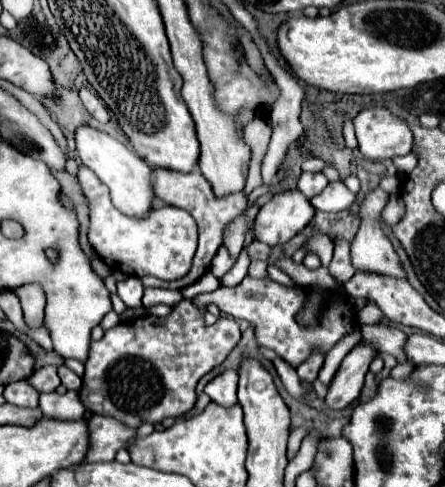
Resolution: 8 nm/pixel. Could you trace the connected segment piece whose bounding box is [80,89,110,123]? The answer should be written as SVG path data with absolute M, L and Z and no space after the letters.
M80 89L80 99L82 99L84 107L88 109L88 113L90 113L98 123L108 123L108 121L110 121L108 109L106 109L104 101L102 101L96 93L92 93L92 91L88 91L88 89Z

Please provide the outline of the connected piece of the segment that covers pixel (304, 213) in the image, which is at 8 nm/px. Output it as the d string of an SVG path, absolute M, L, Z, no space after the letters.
M300 189L276 193L256 215L256 239L268 245L278 245L300 233L316 215L310 199Z

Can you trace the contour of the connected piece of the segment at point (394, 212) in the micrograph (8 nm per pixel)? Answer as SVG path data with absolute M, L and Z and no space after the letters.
M391 194L389 201L382 212L384 222L392 226L402 219L405 211L405 205L399 194Z

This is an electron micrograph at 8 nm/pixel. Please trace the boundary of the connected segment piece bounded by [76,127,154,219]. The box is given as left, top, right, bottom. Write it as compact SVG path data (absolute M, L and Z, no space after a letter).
M80 127L76 131L76 151L82 163L88 169L92 169L98 175L98 179L110 189L110 199L116 209L134 219L148 217L154 201L154 185L152 185L152 167L144 159L136 157L130 149L126 149L120 141L116 141L108 133L102 133L92 127Z

